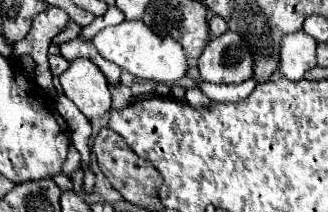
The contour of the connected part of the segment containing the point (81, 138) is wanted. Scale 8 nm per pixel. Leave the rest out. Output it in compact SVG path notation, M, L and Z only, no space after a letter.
M57 95L57 111L61 113L61 117L67 121L69 131L71 131L71 141L75 145L75 149L81 153L81 169L85 173L85 181L83 181L83 191L89 195L93 191L95 185L95 173L91 171L91 147L89 147L89 137L91 137L91 125L87 121L87 117L75 109L75 105L65 97L65 95Z

